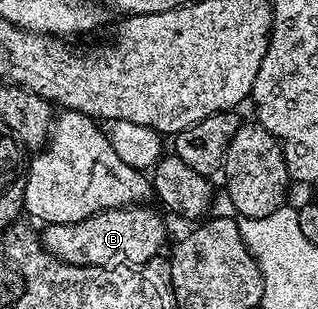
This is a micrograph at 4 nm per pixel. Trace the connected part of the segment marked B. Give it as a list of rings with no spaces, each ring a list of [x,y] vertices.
[[[148,204],[128,205],[125,209],[108,209],[102,213],[93,213],[79,223],[45,225],[39,233],[41,243],[47,252],[55,255],[55,259],[63,263],[90,265],[104,269],[111,269],[118,265],[145,267],[148,266],[148,261],[165,245],[165,221],[155,210],[149,208]]]

